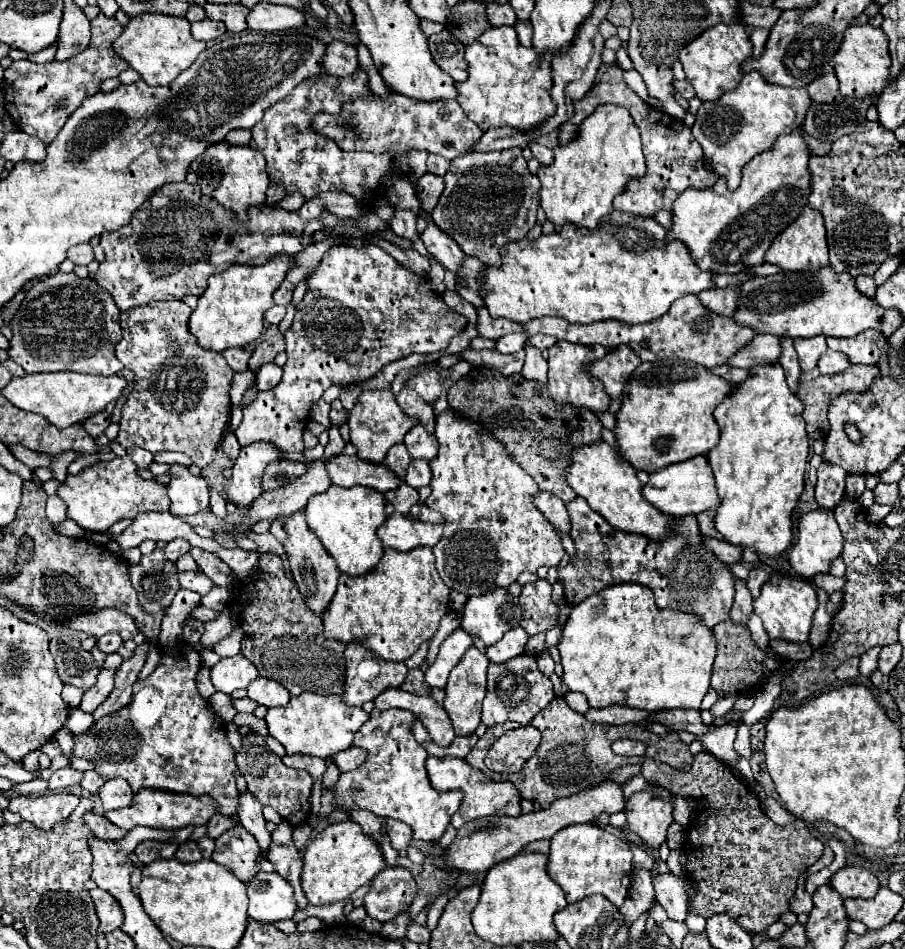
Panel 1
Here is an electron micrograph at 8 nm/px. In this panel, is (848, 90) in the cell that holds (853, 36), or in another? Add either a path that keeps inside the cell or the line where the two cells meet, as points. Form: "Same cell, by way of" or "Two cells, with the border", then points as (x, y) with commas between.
Same cell, by way of (851, 58)

